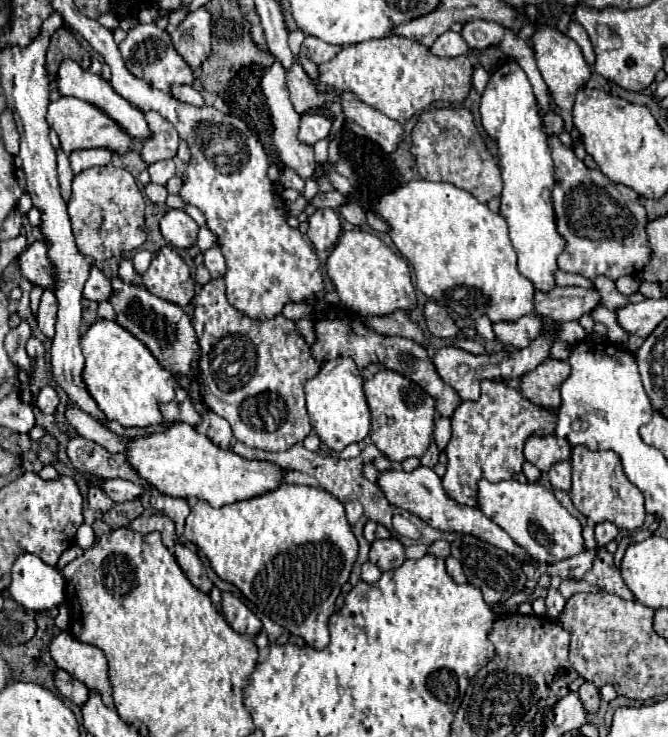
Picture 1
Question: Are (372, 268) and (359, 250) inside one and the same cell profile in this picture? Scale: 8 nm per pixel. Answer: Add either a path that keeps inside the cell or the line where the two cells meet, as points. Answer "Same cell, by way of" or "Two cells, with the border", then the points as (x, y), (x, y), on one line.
Same cell, by way of (367, 258)

